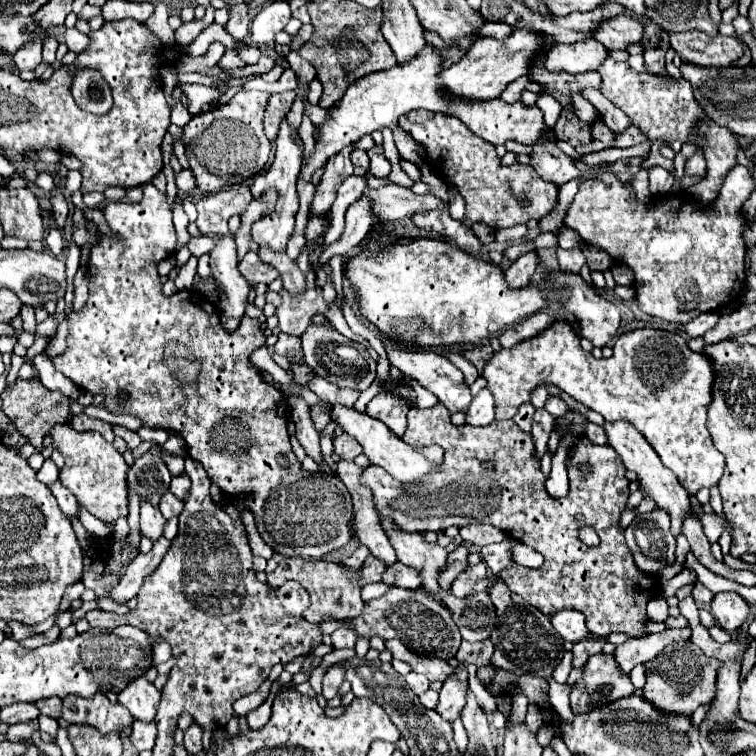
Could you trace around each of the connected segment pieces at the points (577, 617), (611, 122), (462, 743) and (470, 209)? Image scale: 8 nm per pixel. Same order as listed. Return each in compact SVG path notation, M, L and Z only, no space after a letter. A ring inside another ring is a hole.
M562 611L560 615L554 615L552 619L554 629L564 637L564 641L578 643L578 641L590 641L592 633L586 627L584 615L578 611Z
M586 88L582 96L600 113L603 122L615 133L623 132L631 123L628 116L602 93L594 88Z
M456 719L456 721L452 723L452 729L454 729L454 741L458 743L460 753L464 755L466 749L468 749L468 733L466 733L466 729L464 729L464 725L462 725L460 719Z
M410 111L402 115L398 125L426 147L432 167L440 171L448 183L456 185L466 201L466 225L480 221L492 229L506 229L528 223L530 219L540 221L556 205L558 185L540 179L532 165L514 163L504 167L498 163L494 145L478 139L460 119L442 117L440 113L430 111ZM520 199L526 199L528 205L522 205Z

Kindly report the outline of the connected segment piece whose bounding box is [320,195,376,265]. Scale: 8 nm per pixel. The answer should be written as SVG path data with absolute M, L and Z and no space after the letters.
M362 195L358 201L354 201L346 211L346 229L338 241L334 241L320 257L320 263L324 265L332 255L342 255L352 251L356 245L360 245L362 239L368 237L370 225L374 223L374 213L370 205L370 197Z

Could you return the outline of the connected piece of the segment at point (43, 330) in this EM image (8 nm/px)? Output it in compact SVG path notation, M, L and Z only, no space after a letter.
M48 317L44 323L38 323L36 325L36 331L34 331L34 335L48 335L48 337L54 337L56 335L56 323L54 323L54 319L52 317Z

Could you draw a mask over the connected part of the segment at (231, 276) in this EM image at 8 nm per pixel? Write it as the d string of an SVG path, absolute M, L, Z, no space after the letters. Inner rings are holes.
M218 237L216 239L216 247L210 251L210 267L212 267L214 279L224 289L224 297L218 305L220 315L242 319L246 315L250 283L238 271L236 245L230 237Z

